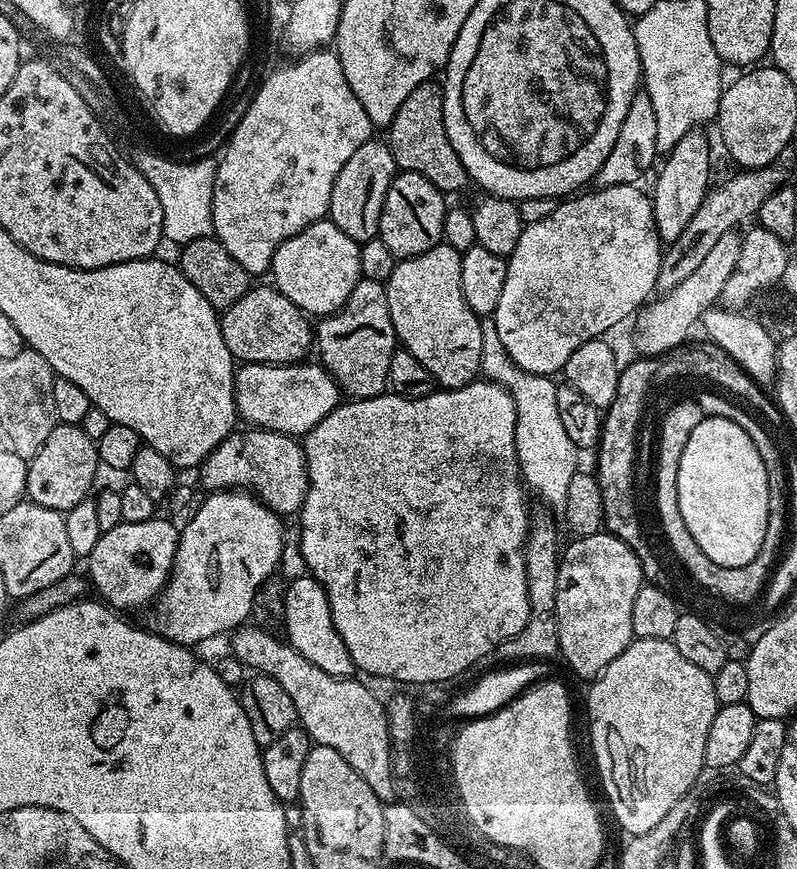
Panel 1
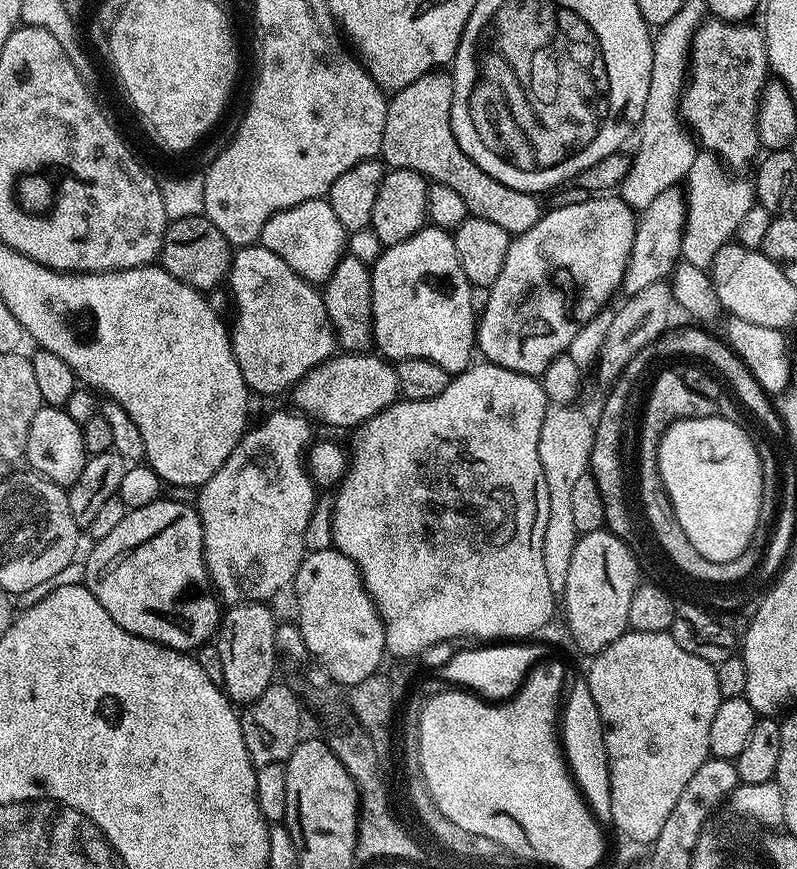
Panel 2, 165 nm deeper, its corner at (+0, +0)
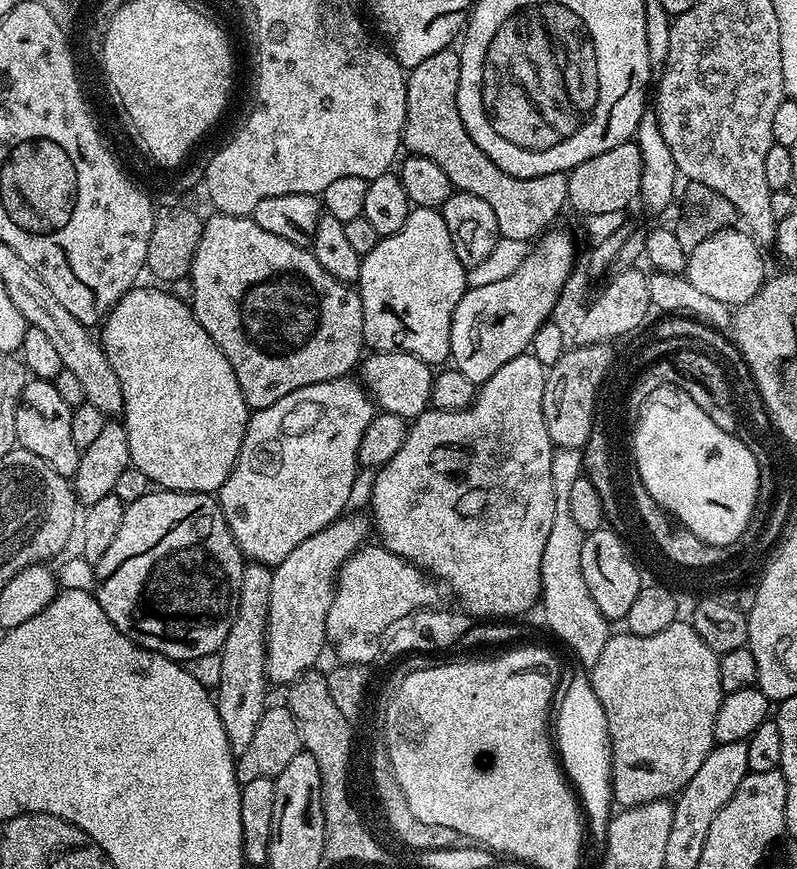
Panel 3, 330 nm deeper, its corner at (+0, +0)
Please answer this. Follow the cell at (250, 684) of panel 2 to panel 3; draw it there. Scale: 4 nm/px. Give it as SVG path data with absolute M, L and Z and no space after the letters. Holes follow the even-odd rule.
M245 563L242 586L238 594L238 610L219 650L222 658L222 678L220 685L214 689L214 699L218 718L222 718L222 730L226 730L226 742L230 742L230 750L236 758L250 746L250 741L254 739L254 730L258 730L258 722L262 722L262 714L269 703L266 630L271 581L272 568L269 565Z

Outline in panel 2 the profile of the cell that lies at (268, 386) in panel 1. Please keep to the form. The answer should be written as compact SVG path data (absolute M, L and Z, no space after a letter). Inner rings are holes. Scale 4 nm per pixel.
M334 354L326 362L310 370L299 380L295 388L291 389L290 397L294 403L295 411L311 418L313 421L321 420L332 428L349 428L355 430L364 424L374 414L386 410L396 403L400 396L398 374L395 367L385 357L379 354Z

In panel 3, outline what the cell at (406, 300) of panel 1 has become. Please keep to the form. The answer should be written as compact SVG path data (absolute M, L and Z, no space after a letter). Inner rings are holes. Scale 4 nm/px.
M413 207L402 230L392 236L382 236L378 246L374 246L374 250L370 250L370 254L361 259L358 291L362 298L365 345L377 352L399 350L414 354L419 360L425 360L429 366L443 365L452 355L450 326L454 310L467 288L466 269L462 262L458 262L458 254L454 254L454 242L450 242L450 230L446 230L443 211Z

